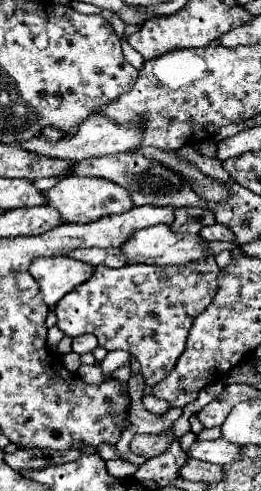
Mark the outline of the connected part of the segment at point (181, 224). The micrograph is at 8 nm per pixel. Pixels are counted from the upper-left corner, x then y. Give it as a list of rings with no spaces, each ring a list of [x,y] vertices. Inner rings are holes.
[[[181,207],[175,209],[175,221],[171,223],[173,233],[199,233],[201,227],[213,225],[215,217],[209,211],[199,207]]]

